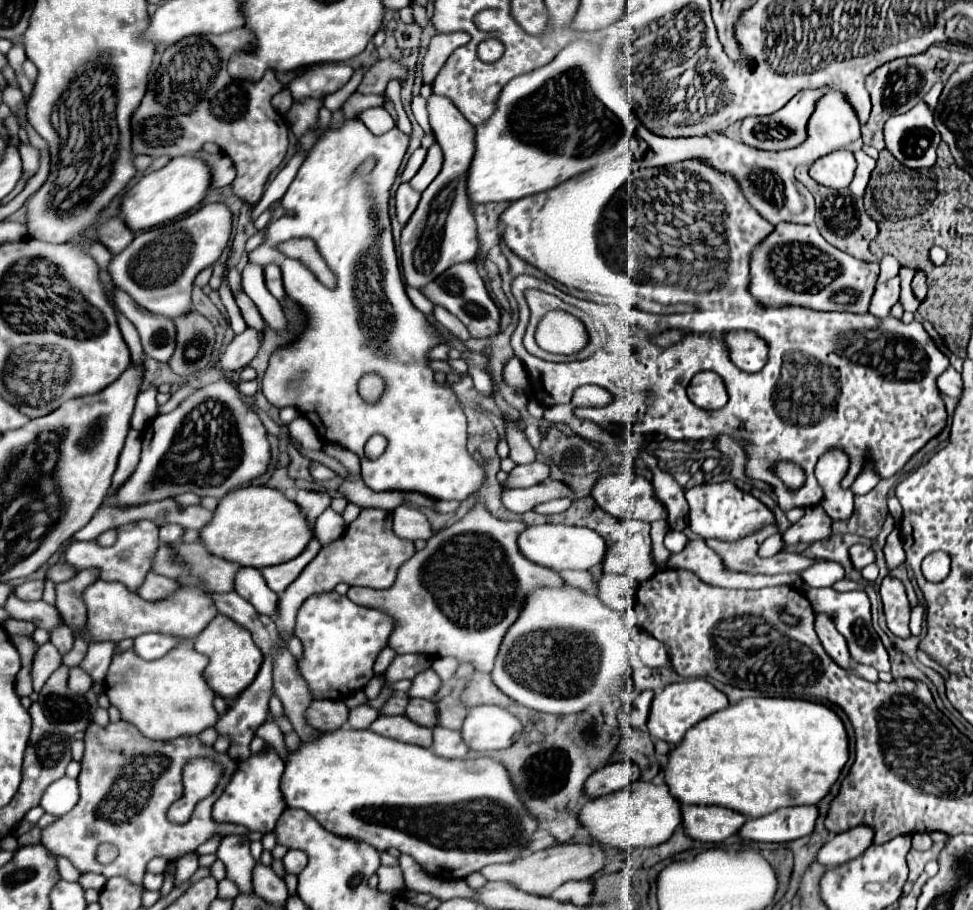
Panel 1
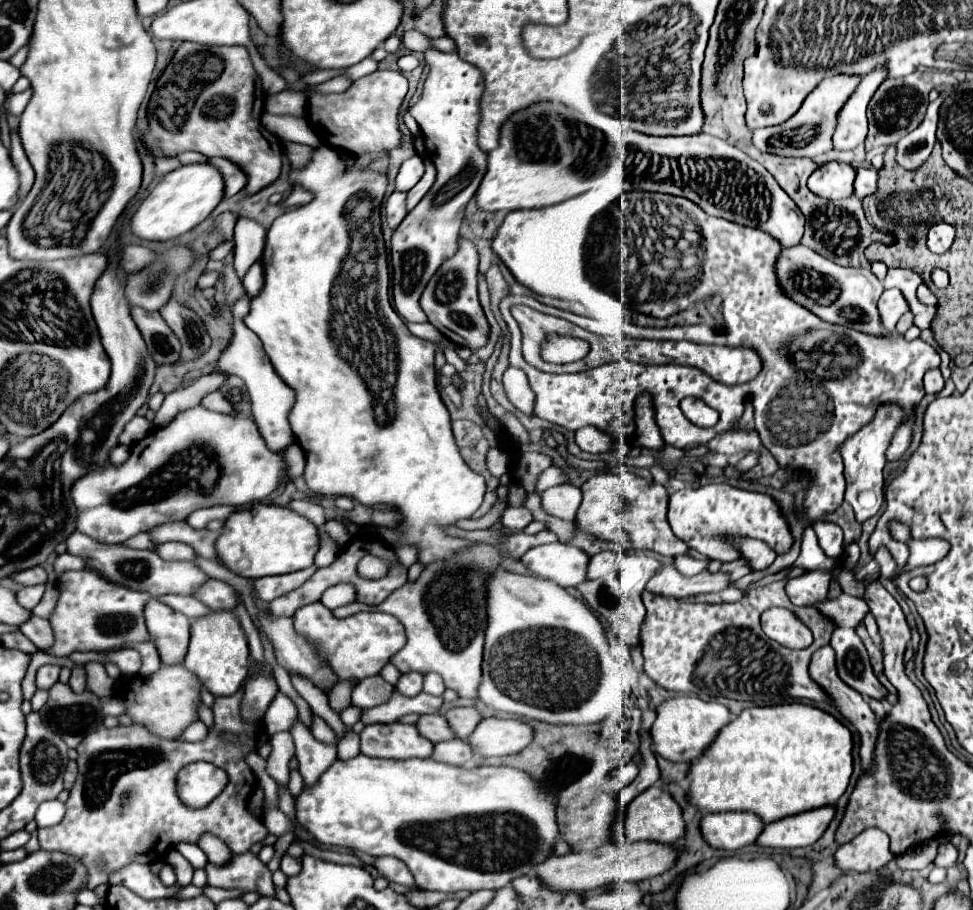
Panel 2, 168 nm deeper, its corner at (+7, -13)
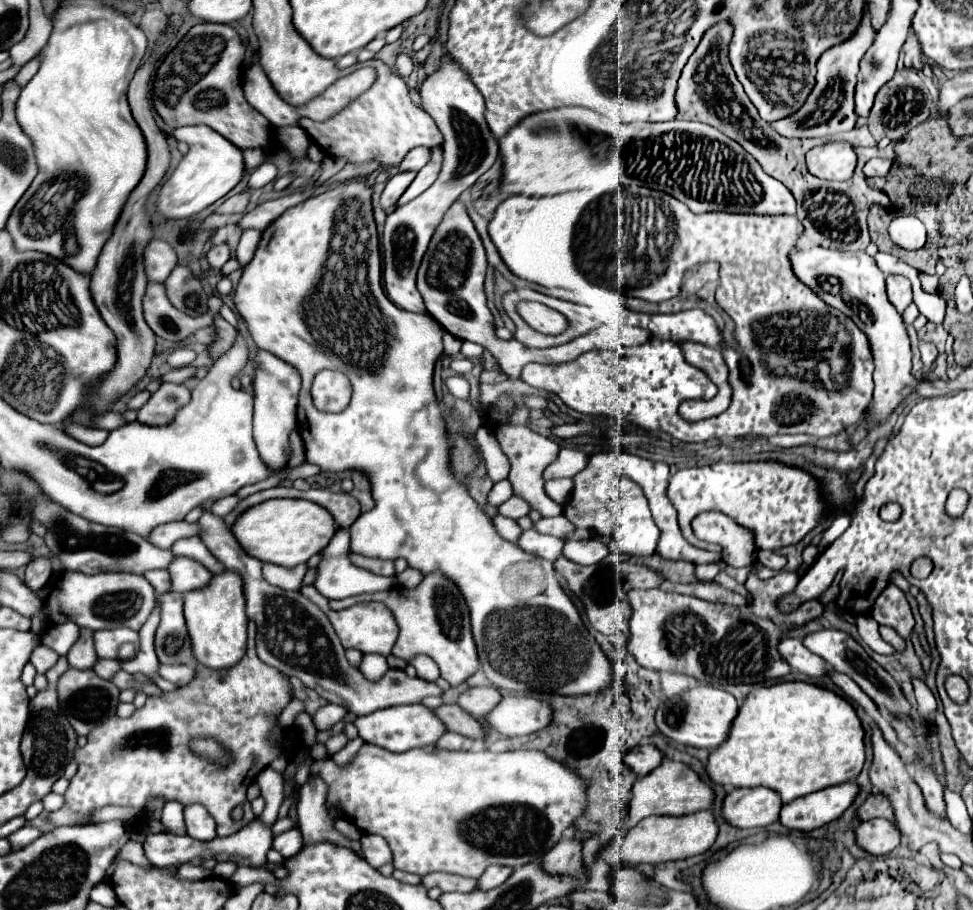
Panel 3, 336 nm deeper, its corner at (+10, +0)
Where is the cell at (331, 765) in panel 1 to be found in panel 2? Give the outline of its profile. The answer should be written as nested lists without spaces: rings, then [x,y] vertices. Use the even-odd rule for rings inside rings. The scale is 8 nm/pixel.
[[[361,753],[353,759],[347,759],[347,761],[337,759],[319,777],[319,781],[315,785],[303,787],[303,791],[295,799],[295,817],[317,841],[351,847],[351,849],[369,853],[373,857],[393,855],[409,867],[409,871],[415,877],[415,885],[419,889],[443,891],[443,893],[455,893],[455,891],[461,891],[461,889],[469,889],[469,891],[501,889],[501,887],[509,885],[509,881],[513,881],[519,875],[527,875],[533,865],[543,863],[551,855],[551,845],[553,845],[553,841],[559,833],[559,827],[557,827],[557,821],[555,821],[555,797],[545,793],[545,789],[541,789],[537,781],[531,781],[531,777],[527,773],[519,771],[519,769],[513,769],[513,767],[463,769],[463,767],[437,763],[433,759],[377,759],[377,757],[367,757],[367,755],[361,755]]]

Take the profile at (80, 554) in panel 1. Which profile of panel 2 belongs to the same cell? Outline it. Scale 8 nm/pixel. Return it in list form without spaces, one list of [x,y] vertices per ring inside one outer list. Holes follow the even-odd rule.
[[[91,569],[63,571],[57,583],[61,597],[51,615],[55,643],[47,651],[51,655],[71,655],[73,651],[105,651],[123,643],[149,641],[149,631],[143,619],[143,607],[151,595],[131,591],[107,583],[103,575]]]

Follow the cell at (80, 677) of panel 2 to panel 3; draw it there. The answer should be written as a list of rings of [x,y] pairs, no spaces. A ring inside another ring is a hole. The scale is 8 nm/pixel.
[[[80,628],[80,638],[76,640],[76,644],[70,648],[70,652],[66,656],[72,668],[88,670],[88,668],[92,668],[96,664],[98,656],[94,652],[94,638],[92,638],[92,634],[94,632]]]

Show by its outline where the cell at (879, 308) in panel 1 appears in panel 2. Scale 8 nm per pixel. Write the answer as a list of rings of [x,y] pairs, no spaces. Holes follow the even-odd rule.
[[[899,289],[883,291],[877,307],[879,307],[879,317],[881,317],[881,323],[883,323],[883,329],[887,329],[887,331],[893,331],[895,323],[899,321],[899,317],[905,311],[909,311],[907,301],[905,301],[905,297],[901,295]]]

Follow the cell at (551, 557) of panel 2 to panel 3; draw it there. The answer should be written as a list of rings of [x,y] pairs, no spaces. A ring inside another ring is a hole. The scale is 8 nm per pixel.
[[[534,528],[530,530],[524,530],[518,538],[518,546],[528,552],[528,554],[534,554],[534,556],[540,556],[540,558],[546,558],[550,562],[554,562],[560,554],[562,554],[562,546],[564,546],[564,540],[556,538],[556,536],[546,536],[546,534],[540,534],[536,532]]]

